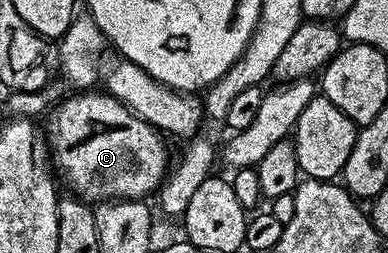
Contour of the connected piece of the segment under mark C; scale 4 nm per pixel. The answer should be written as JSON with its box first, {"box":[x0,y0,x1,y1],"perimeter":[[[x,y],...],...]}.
{"box":[45,89,169,205],"perimeter":[[[95,89],[65,100],[48,117],[47,127],[45,123],[49,155],[58,178],[67,182],[68,192],[92,205],[154,196],[169,170],[164,136],[112,95],[91,90]]]}

